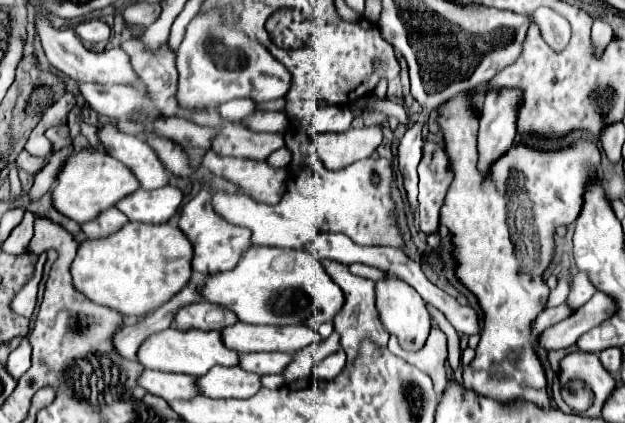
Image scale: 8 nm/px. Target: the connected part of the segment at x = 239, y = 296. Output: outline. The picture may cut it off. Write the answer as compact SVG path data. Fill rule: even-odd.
M253 246L235 270L209 276L203 282L203 298L225 306L247 324L301 324L325 302L325 322L331 322L345 304L343 290L329 278L323 266L307 250Z

